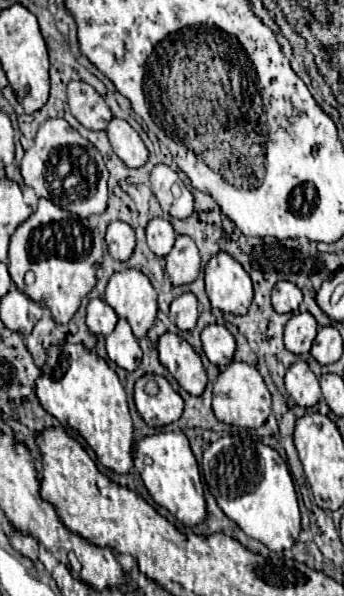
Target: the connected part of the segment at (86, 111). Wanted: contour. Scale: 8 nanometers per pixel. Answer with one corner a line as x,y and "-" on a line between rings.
71,82
67,98
73,116
89,130
105,130
113,118
105,100
87,82

